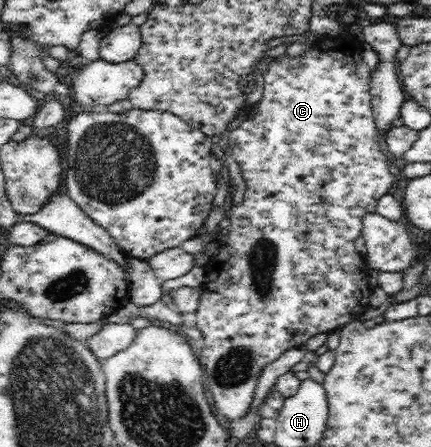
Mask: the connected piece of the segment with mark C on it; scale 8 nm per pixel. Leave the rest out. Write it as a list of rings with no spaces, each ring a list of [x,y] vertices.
[[[322,37],[313,43],[306,42],[306,51],[297,57],[285,54],[274,58],[269,69],[263,74],[264,95],[254,105],[256,112],[227,134],[227,141],[232,149],[232,156],[241,170],[242,178],[246,182],[246,190],[241,204],[230,206],[230,226],[224,236],[218,240],[217,254],[212,256],[206,264],[205,283],[200,286],[201,295],[199,307],[195,310],[196,326],[202,332],[201,347],[197,350],[200,364],[208,374],[208,388],[212,392],[214,406],[220,414],[232,422],[244,417],[256,390],[258,376],[264,366],[280,358],[291,348],[304,345],[306,340],[320,332],[330,333],[357,318],[366,310],[373,287],[368,284],[367,263],[364,255],[356,251],[354,240],[361,236],[363,230],[362,217],[366,213],[374,213],[377,200],[384,193],[391,191],[396,181],[400,179],[390,165],[382,141],[378,140],[380,133],[373,117],[370,93],[370,73],[372,72],[360,55],[360,45],[356,46],[358,53],[345,54],[347,37]]]

